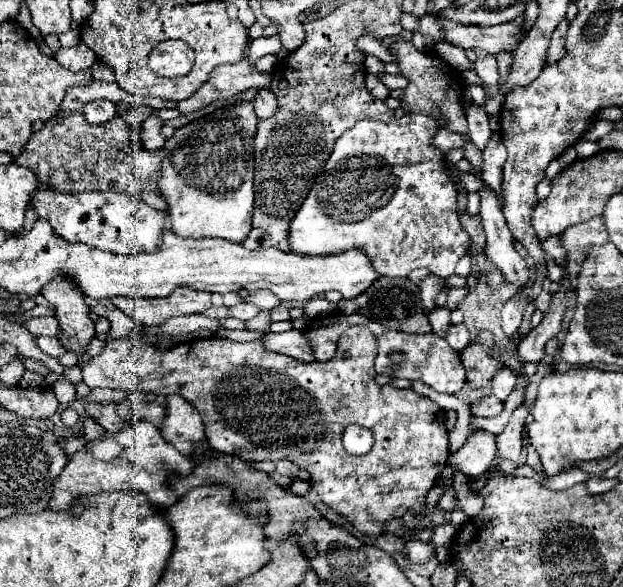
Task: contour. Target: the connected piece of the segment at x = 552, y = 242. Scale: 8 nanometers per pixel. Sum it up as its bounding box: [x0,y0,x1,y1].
[541,236,565,260]

